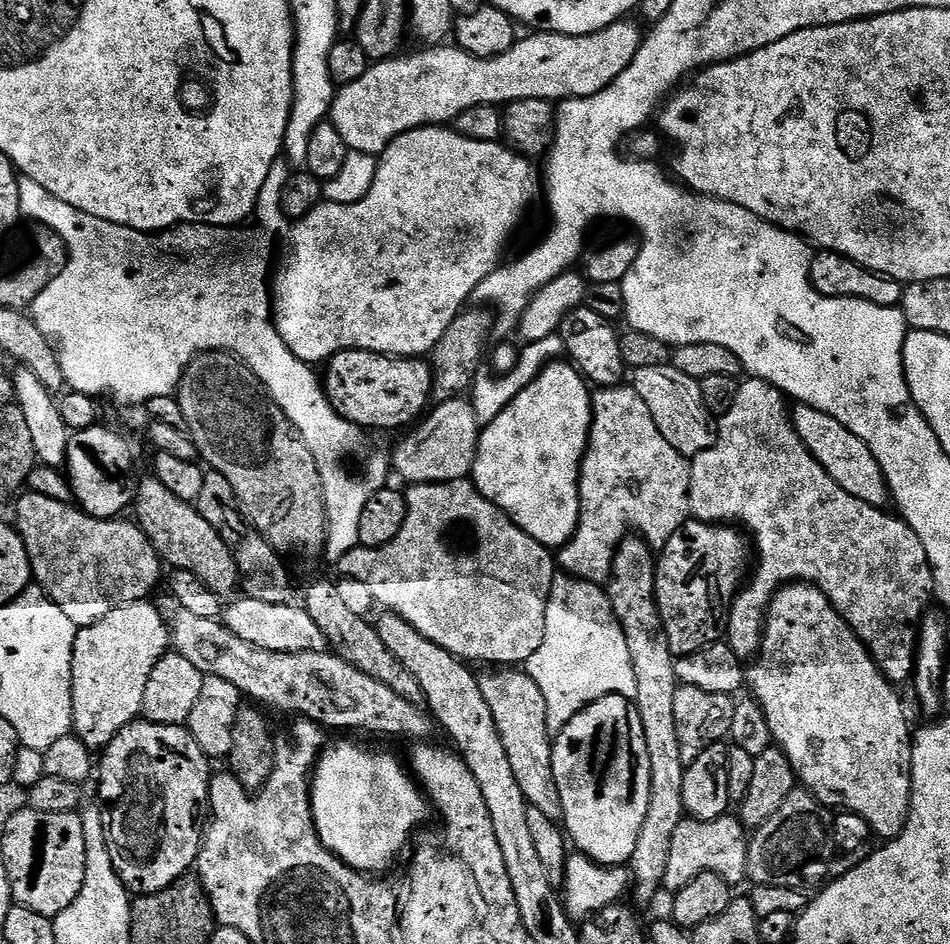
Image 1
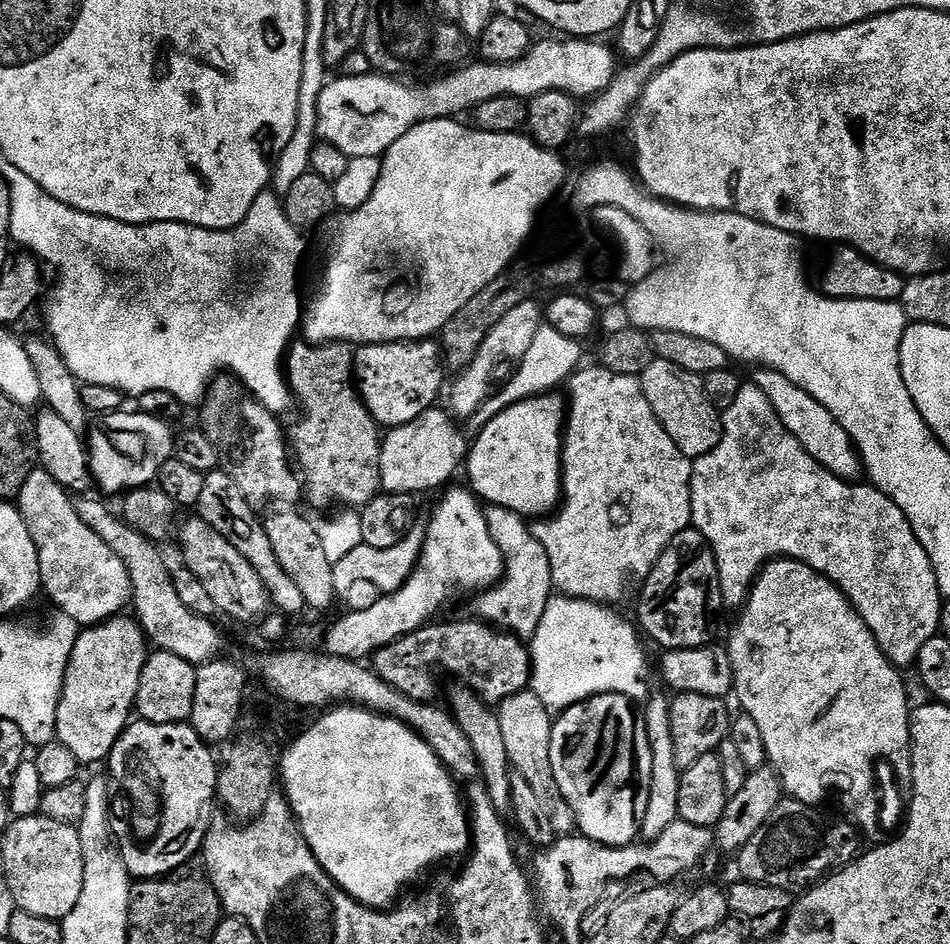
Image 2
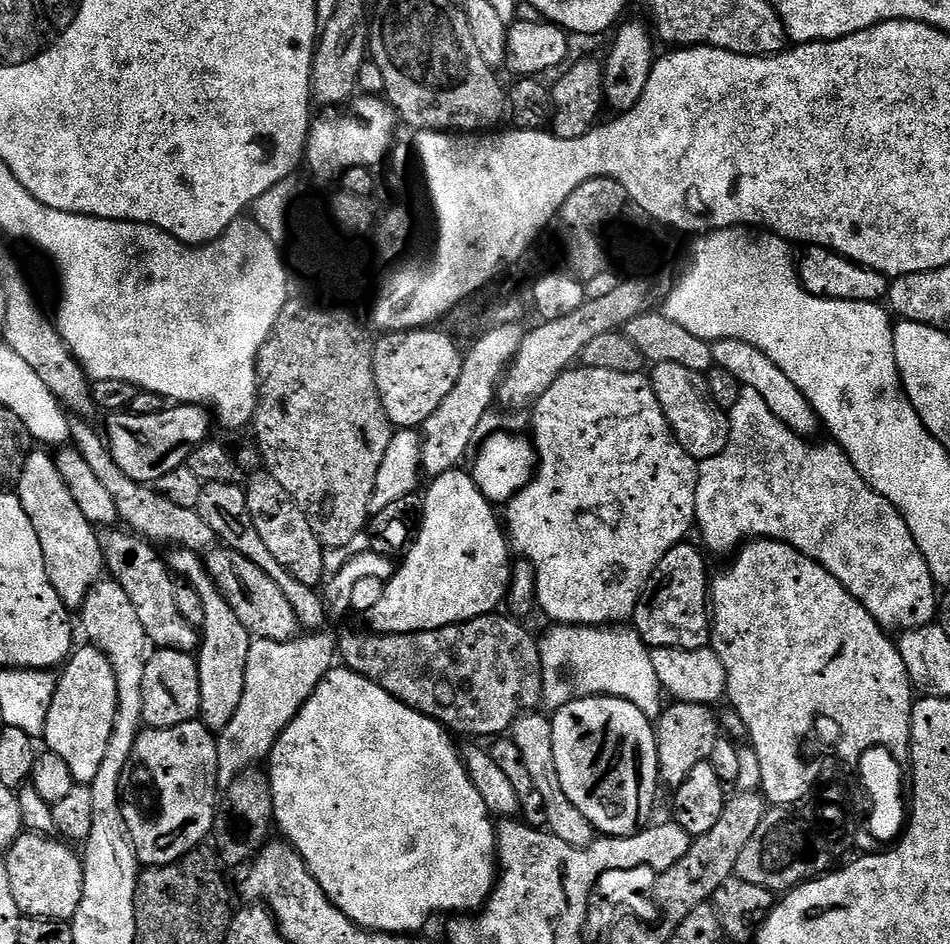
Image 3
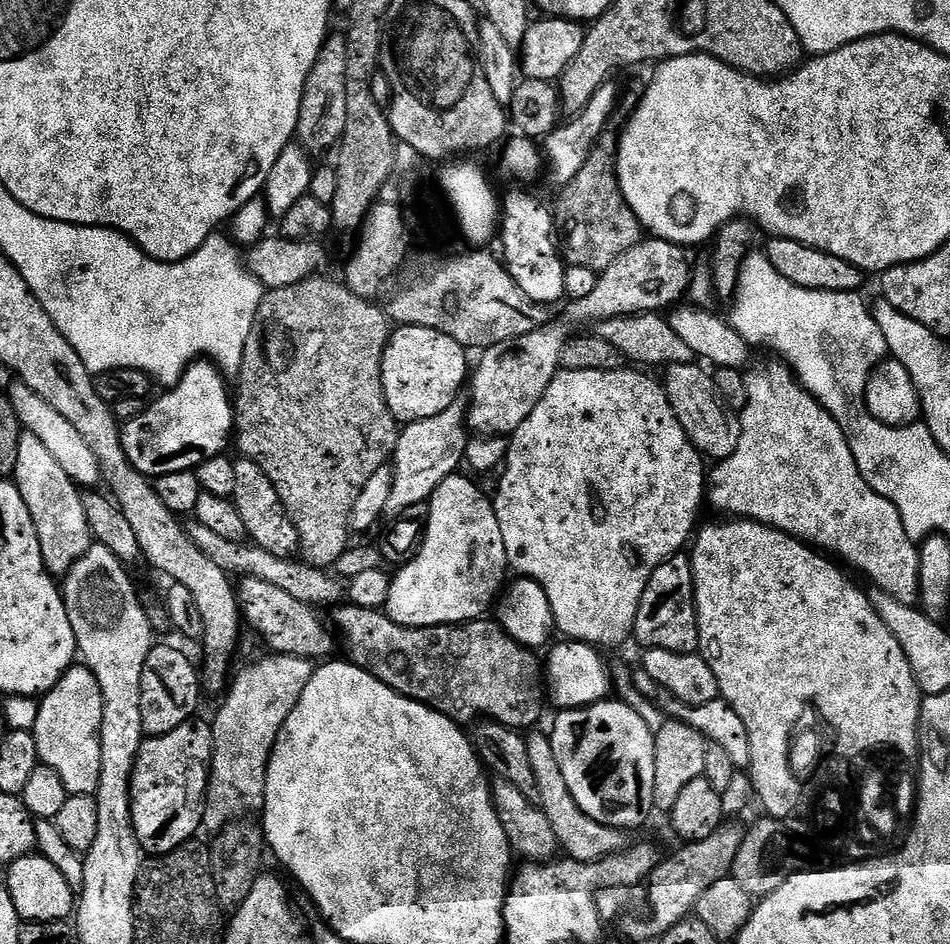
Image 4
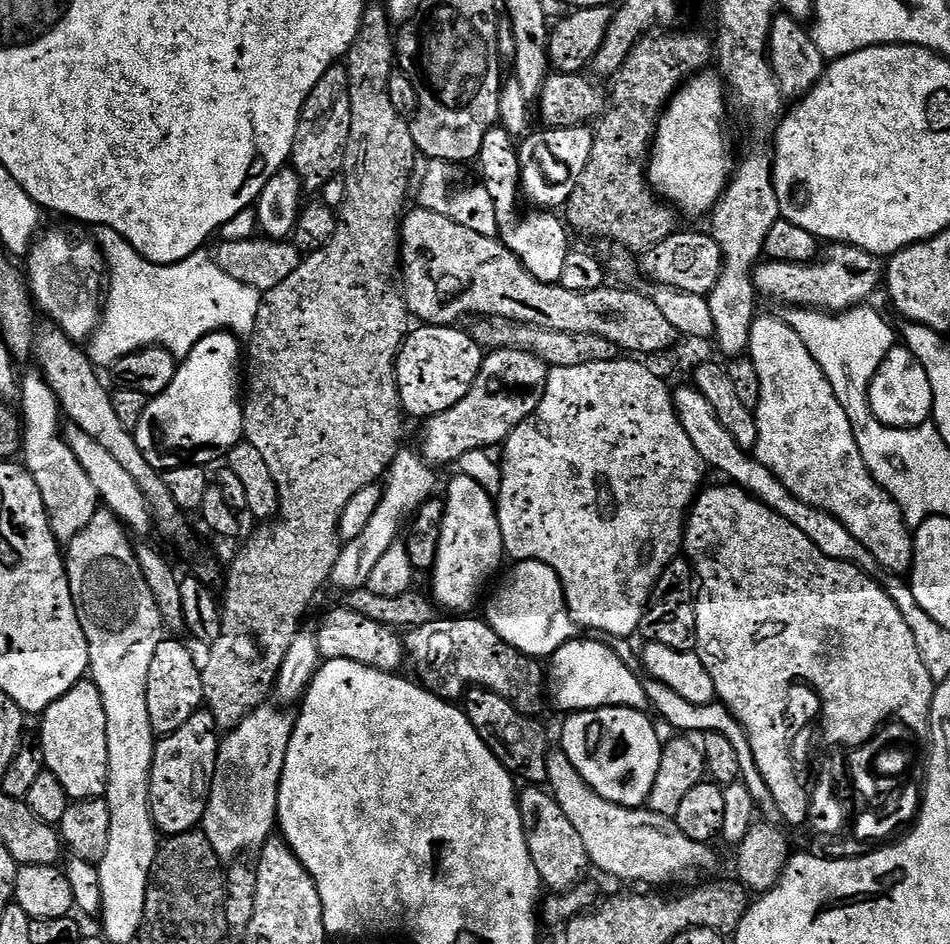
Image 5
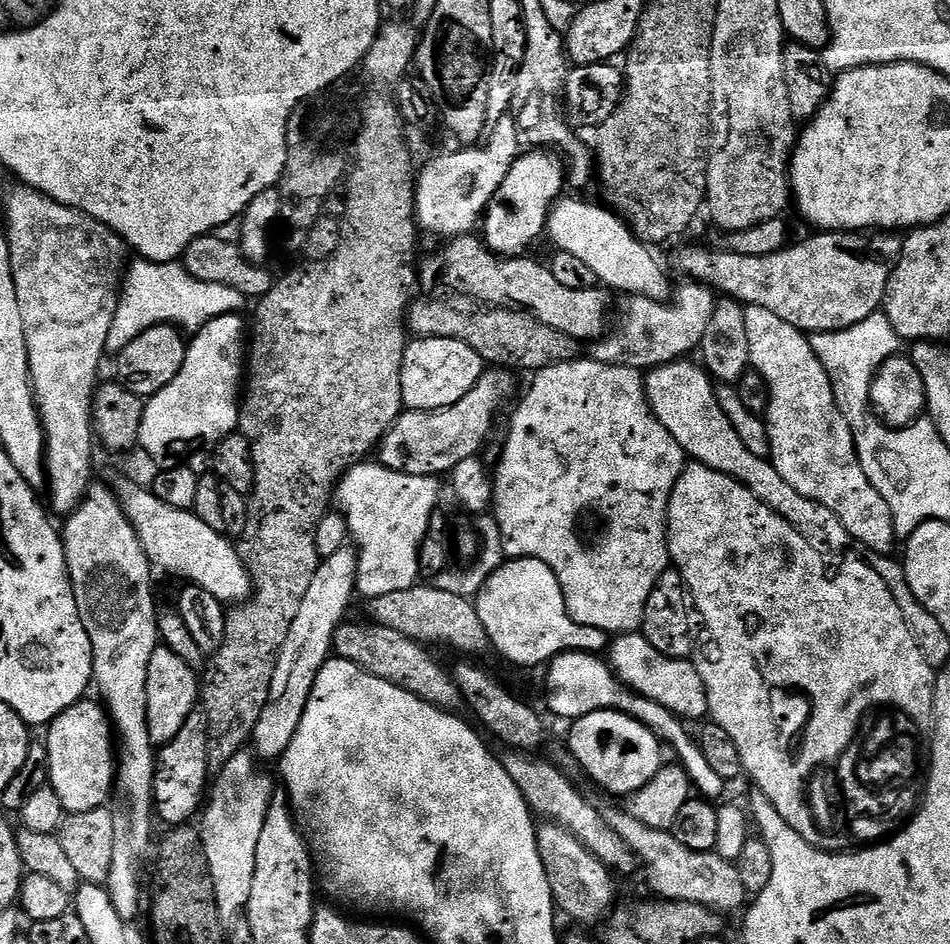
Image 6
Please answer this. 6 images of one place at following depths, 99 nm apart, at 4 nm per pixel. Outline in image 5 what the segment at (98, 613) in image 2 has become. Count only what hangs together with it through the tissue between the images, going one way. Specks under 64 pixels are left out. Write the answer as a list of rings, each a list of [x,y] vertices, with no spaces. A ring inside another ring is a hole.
[[[32,370],[25,376],[23,373],[18,384],[19,400],[18,412],[22,417],[22,463],[42,494],[48,521],[57,541],[73,540],[78,534],[82,534],[82,530],[86,530],[86,522],[90,522],[90,518],[94,518],[101,507],[100,495],[94,490],[94,482],[90,482],[86,470],[82,470],[82,462],[74,458],[74,450],[70,450],[62,428],[60,432],[60,403],[41,372]]]

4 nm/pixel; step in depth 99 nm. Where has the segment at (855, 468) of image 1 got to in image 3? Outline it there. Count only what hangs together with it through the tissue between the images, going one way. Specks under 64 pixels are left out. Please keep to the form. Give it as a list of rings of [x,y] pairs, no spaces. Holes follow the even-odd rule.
[[[717,340],[711,347],[713,365],[730,370],[730,374],[734,374],[734,378],[738,378],[738,382],[743,387],[758,390],[766,406],[770,406],[772,413],[791,432],[797,432],[799,436],[805,438],[812,438],[815,437],[812,435],[816,431],[821,431],[820,417],[816,415],[811,402],[804,397],[802,390],[798,390],[798,386],[794,386],[794,382],[790,382],[790,378],[786,378],[786,374],[782,374],[782,370],[773,360],[762,354],[762,350],[758,350],[752,344],[743,344],[741,340]]]

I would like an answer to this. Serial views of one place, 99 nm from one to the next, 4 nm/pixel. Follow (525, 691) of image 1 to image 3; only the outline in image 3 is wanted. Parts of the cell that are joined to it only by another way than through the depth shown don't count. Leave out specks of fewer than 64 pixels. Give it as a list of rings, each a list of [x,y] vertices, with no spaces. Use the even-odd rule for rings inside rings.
[[[539,711],[530,712],[520,717],[510,729],[510,738],[518,746],[518,754],[522,754],[522,762],[526,762],[526,770],[530,778],[534,778],[534,786],[538,786],[538,794],[542,794],[544,809],[548,815],[547,827],[553,836],[562,838],[575,848],[585,848],[594,839],[592,823],[585,818],[582,810],[578,810],[566,798],[560,785],[558,770],[554,766],[554,742],[552,741],[552,721]]]

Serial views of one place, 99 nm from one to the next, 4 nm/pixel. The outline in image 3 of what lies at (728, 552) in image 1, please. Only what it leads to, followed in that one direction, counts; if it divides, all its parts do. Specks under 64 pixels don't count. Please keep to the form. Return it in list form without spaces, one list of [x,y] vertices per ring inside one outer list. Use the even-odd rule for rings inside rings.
[[[688,543],[674,545],[663,556],[648,579],[648,587],[640,594],[634,617],[634,631],[649,649],[698,650],[709,647],[712,635],[710,571],[704,561],[705,553]]]

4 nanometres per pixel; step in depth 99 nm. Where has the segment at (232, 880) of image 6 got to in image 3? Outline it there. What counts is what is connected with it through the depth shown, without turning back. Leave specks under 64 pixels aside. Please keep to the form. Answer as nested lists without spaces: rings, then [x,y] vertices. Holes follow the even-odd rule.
[[[316,630],[311,634],[297,635],[295,640],[253,639],[246,654],[246,684],[242,690],[242,700],[238,702],[238,710],[234,710],[234,718],[230,718],[228,725],[220,731],[216,742],[218,750],[216,770],[221,785],[229,785],[241,772],[249,771],[255,765],[252,764],[255,760],[267,761],[271,757],[272,748],[284,727],[300,713],[301,706],[321,684],[325,674],[332,671],[338,656],[338,640],[335,635],[327,636],[326,633],[324,630]]]

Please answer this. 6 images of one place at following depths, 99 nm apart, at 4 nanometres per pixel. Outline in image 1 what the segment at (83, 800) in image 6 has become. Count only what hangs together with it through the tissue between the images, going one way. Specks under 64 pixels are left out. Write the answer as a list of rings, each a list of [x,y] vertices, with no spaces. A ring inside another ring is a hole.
[[[148,600],[110,610],[106,618],[80,628],[72,655],[72,727],[87,748],[103,750],[127,724],[141,715],[150,670],[170,648],[168,623]]]

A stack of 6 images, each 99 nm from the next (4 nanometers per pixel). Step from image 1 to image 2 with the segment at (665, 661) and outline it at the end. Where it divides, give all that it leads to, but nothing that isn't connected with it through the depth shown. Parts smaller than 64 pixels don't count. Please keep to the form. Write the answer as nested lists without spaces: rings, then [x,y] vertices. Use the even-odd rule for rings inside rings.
[[[653,691],[642,708],[646,738],[650,742],[650,798],[646,802],[646,814],[642,814],[639,839],[651,842],[660,837],[670,824],[680,819],[678,814],[678,786],[682,770],[678,758],[674,758],[674,733],[670,730],[670,700],[666,695]]]

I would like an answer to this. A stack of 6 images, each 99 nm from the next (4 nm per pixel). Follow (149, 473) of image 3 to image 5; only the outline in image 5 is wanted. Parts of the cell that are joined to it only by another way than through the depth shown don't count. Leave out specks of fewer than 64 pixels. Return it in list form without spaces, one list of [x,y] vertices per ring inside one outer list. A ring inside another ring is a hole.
[[[219,331],[210,333],[210,335],[202,338],[200,342],[192,350],[190,354],[182,360],[174,374],[174,382],[170,382],[170,386],[166,386],[166,390],[162,395],[149,399],[146,410],[142,414],[142,422],[138,422],[138,426],[134,429],[136,437],[136,445],[138,450],[142,450],[142,454],[146,454],[146,462],[150,462],[150,466],[154,466],[157,470],[167,470],[169,468],[181,468],[184,464],[198,464],[208,466],[211,460],[223,457],[229,452],[235,444],[241,443],[244,434],[244,406],[242,403],[241,393],[236,393],[236,367],[242,364],[242,344],[235,335],[229,331]]]

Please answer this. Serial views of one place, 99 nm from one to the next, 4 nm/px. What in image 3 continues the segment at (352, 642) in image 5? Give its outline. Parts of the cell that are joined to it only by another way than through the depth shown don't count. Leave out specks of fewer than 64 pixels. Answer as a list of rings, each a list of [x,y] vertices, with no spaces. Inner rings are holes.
[[[220,546],[209,551],[206,563],[209,574],[230,602],[234,614],[238,614],[242,626],[246,626],[248,633],[262,640],[296,639],[301,631],[300,624],[290,602],[286,602],[286,594],[278,590],[274,578],[270,578],[262,569],[254,566],[254,562],[250,562],[230,547]]]

